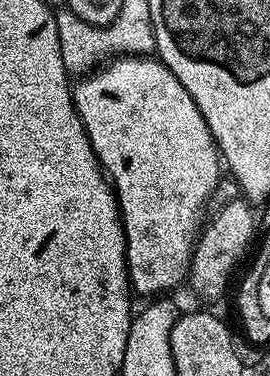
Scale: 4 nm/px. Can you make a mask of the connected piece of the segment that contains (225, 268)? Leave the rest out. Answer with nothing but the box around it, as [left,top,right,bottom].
[188,199,254,297]

